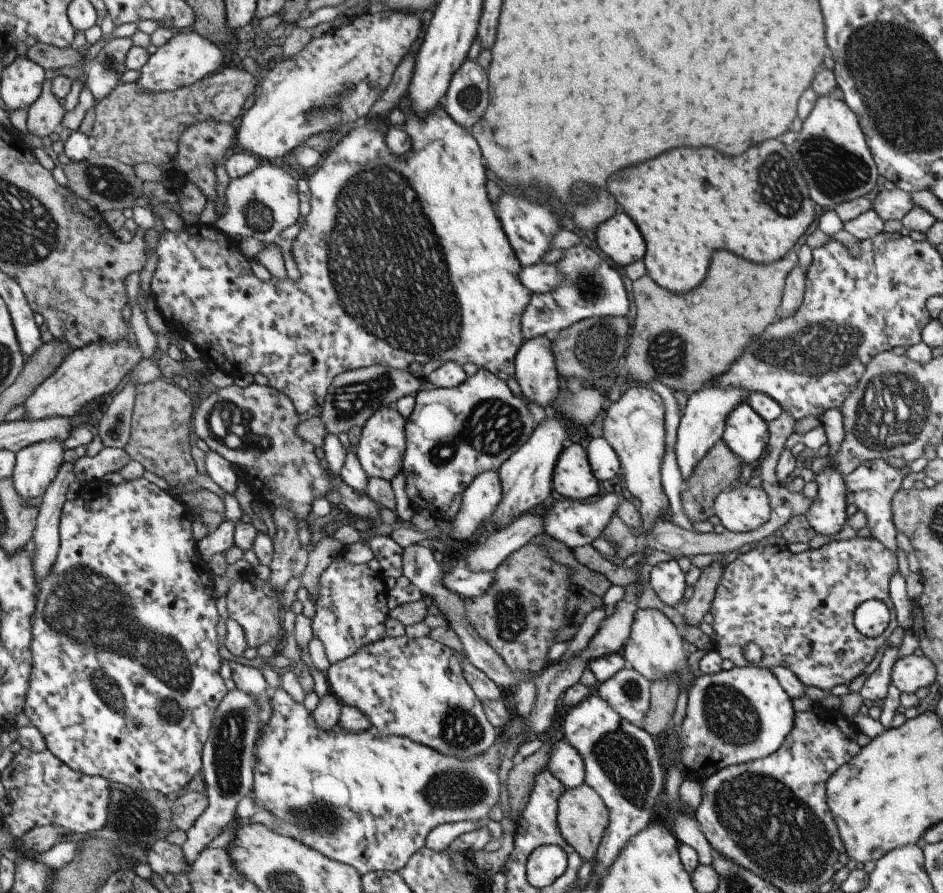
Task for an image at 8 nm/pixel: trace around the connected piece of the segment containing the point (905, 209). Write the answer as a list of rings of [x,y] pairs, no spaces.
[[[897,188],[874,193],[871,200],[871,209],[882,221],[901,220],[914,207],[909,192]]]

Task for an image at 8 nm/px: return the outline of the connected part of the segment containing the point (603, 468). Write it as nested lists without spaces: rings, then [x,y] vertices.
[[[593,437],[585,450],[592,475],[599,482],[611,480],[617,475],[620,466],[617,455],[603,437]]]

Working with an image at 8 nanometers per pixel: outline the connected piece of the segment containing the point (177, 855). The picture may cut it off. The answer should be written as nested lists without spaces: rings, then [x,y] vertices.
[[[163,839],[161,842],[155,842],[148,847],[148,862],[151,872],[157,876],[167,874],[185,875],[186,860],[182,853],[181,847],[170,844]]]

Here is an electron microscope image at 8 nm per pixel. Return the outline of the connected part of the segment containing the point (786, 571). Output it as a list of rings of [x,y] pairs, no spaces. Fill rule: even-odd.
[[[856,536],[848,541],[833,541],[818,549],[796,554],[777,542],[763,543],[754,549],[739,552],[732,562],[724,566],[708,610],[712,616],[713,650],[723,660],[731,660],[735,667],[744,667],[748,662],[744,660],[741,648],[753,642],[762,652],[760,661],[755,664],[757,666],[766,669],[785,667],[803,686],[814,686],[826,692],[837,684],[847,685],[862,674],[863,668],[898,626],[887,593],[888,580],[895,571],[896,556],[871,537],[864,539]],[[869,599],[884,602],[892,619],[879,636],[862,638],[854,627],[853,615],[857,605]]]

